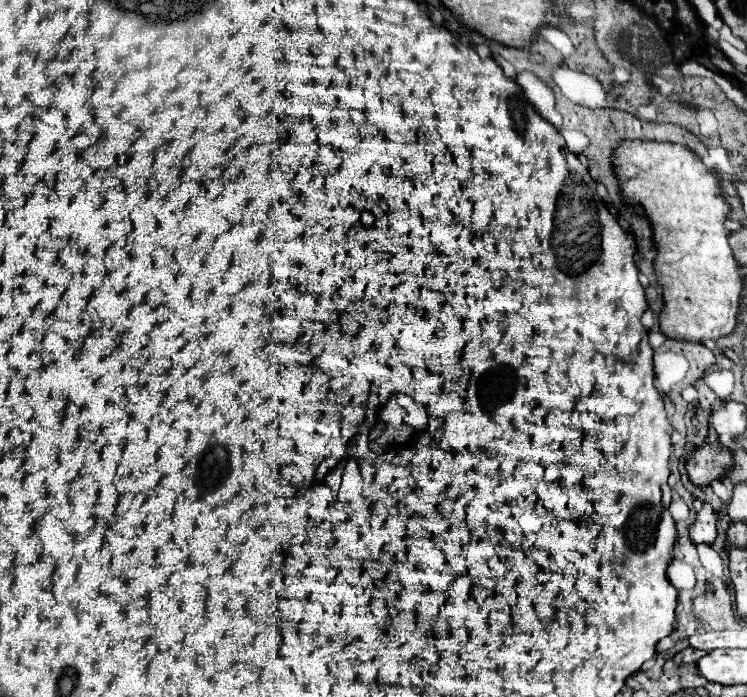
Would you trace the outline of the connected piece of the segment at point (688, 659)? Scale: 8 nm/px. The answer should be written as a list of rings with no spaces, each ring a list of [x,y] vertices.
[[[688,646],[686,650],[682,650],[680,654],[674,656],[674,662],[676,662],[678,666],[692,666],[692,664],[696,664],[704,654],[706,654],[706,652],[702,652],[702,650],[694,650],[694,648]]]

